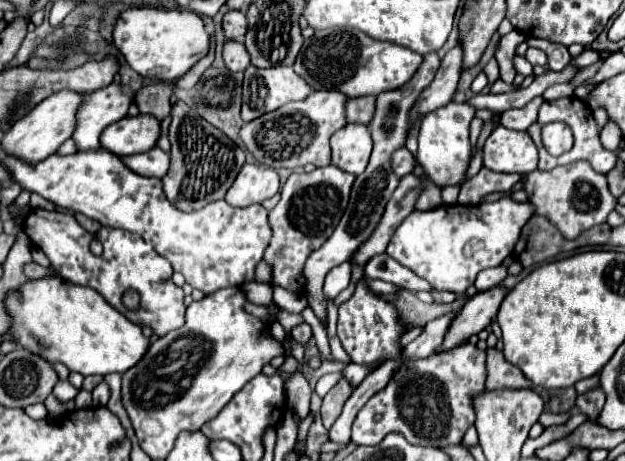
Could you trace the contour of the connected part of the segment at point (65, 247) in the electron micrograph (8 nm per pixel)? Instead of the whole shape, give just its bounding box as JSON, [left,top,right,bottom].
[23,209,185,337]

